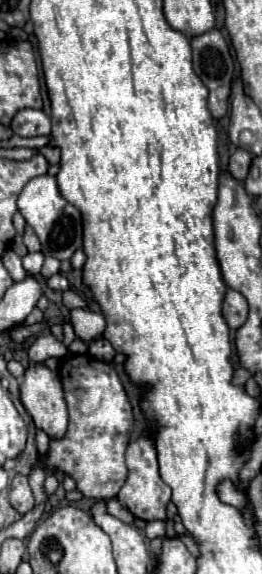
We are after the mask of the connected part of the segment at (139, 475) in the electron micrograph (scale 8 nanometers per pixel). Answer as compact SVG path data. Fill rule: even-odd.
M147 431L127 447L125 459L127 459L129 475L127 475L125 485L119 491L117 499L121 501L121 505L125 505L139 519L145 519L145 521L165 519L165 507L171 499L171 489L161 481L161 475L159 475L159 469L157 469L155 443L153 443L153 439L147 437Z

